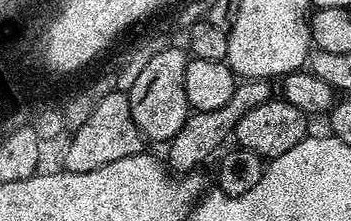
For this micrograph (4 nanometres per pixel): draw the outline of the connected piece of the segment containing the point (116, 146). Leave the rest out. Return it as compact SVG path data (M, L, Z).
M123 91L111 92L93 109L92 115L86 120L76 133L70 134L67 145L68 173L84 173L85 171L97 171L109 163L117 163L117 159L132 157L144 152L145 138L140 133L137 123L133 123L133 115L129 107L127 93Z

